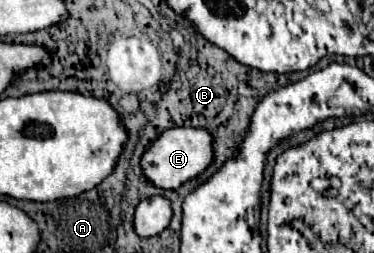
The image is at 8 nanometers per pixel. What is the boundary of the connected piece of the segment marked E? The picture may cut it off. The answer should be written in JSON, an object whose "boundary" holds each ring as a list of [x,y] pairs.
{"boundary":[[[181,126],[181,128],[169,128],[161,132],[141,156],[139,164],[143,170],[143,178],[157,188],[179,188],[183,182],[195,178],[211,164],[213,158],[211,142],[213,142],[211,134],[201,128]]]}

